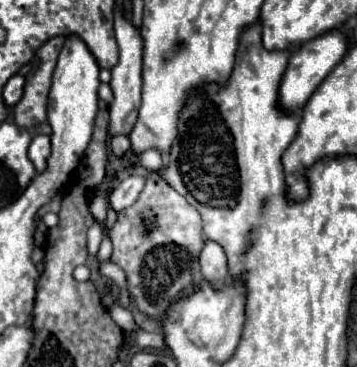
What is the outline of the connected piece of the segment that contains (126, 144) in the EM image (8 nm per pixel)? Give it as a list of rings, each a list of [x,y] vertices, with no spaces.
[[[119,134],[119,136],[111,136],[111,150],[113,150],[113,154],[117,154],[117,156],[121,156],[121,154],[125,154],[129,148],[131,148],[131,142],[129,142],[129,138],[127,136],[123,136],[123,134]]]

